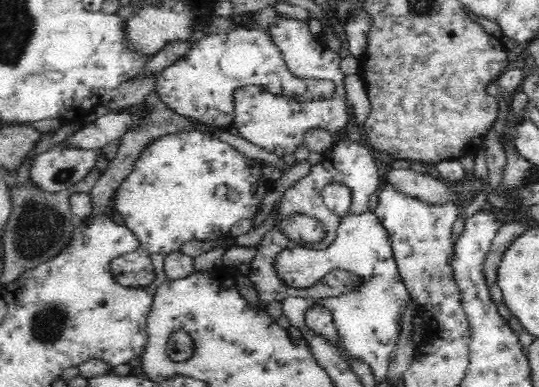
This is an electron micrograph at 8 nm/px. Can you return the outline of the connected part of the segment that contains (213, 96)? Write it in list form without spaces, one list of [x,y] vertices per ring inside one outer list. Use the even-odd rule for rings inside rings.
[[[239,26],[228,33],[209,34],[194,41],[186,54],[161,71],[156,93],[174,113],[196,124],[228,130],[235,123],[235,91],[251,86],[260,86],[277,98],[295,99],[301,103],[329,99],[336,91],[335,83],[327,80],[297,79],[283,61],[281,50],[269,32],[255,26]]]

